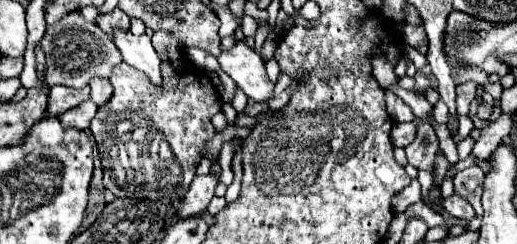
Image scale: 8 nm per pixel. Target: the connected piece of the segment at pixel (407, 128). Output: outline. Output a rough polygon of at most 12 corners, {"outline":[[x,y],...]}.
{"outline":[[395,123],[391,141],[407,147],[417,135],[415,123]]}

